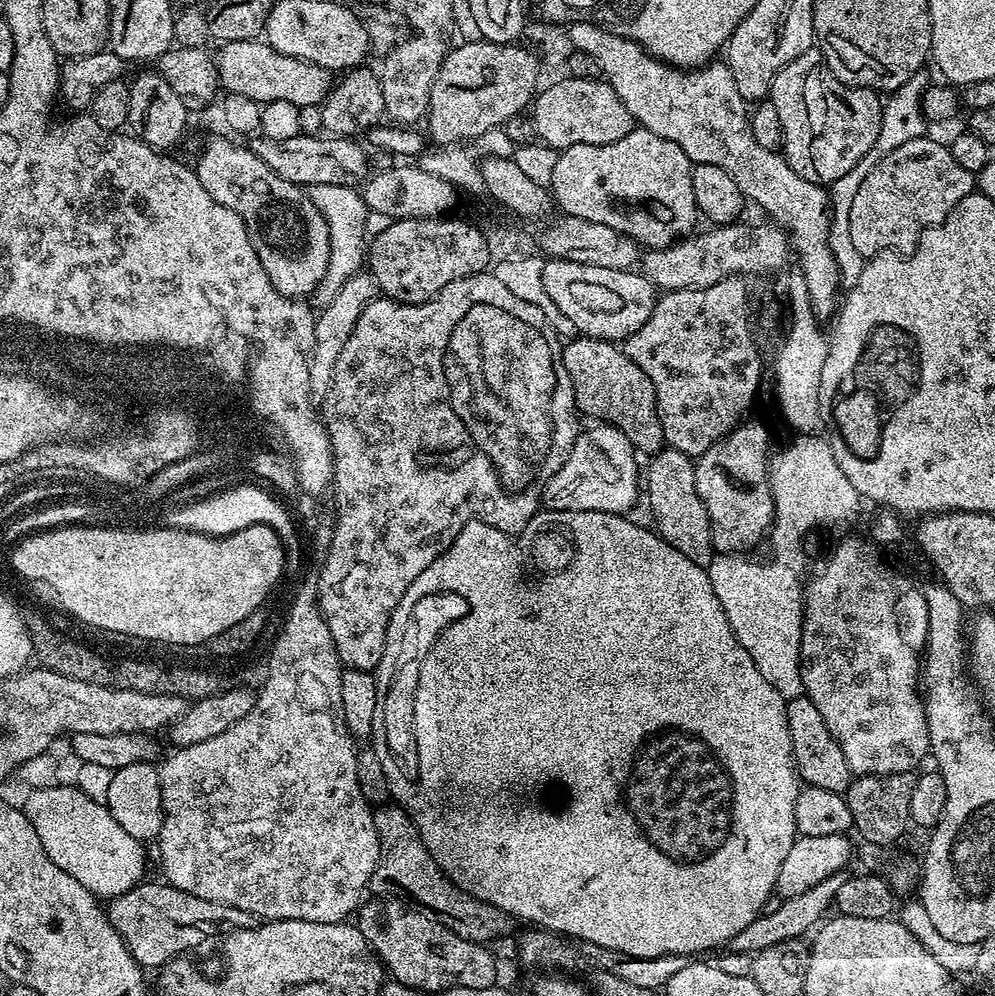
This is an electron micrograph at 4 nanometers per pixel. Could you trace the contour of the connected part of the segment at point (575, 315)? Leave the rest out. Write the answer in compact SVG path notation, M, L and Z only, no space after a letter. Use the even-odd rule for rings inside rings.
M545 259L542 286L554 306L574 322L577 333L613 342L635 334L650 318L658 299L656 285L639 271L606 270L606 266L586 266L569 260Z

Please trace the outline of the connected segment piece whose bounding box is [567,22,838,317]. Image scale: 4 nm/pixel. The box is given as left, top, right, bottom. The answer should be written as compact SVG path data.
M573 23L567 29L573 49L590 54L590 58L594 58L599 75L611 86L614 94L622 98L622 106L630 110L633 121L639 127L682 146L682 150L691 158L693 164L722 166L722 170L726 170L726 174L730 174L730 178L738 182L738 190L742 190L744 197L749 201L757 200L761 210L768 212L767 219L775 227L783 228L785 233L790 234L790 248L795 259L796 256L800 259L798 268L808 286L812 309L819 317L826 315L828 311L831 313L832 299L836 296L838 271L828 246L829 189L823 184L815 184L794 174L794 170L790 170L779 151L763 148L758 146L758 142L754 142L754 134L748 125L749 105L742 98L742 94L738 94L738 86L734 86L734 78L727 63L708 62L701 67L685 70L657 60L655 56L644 51L635 40L624 40L619 34L605 30L599 23L580 23Z

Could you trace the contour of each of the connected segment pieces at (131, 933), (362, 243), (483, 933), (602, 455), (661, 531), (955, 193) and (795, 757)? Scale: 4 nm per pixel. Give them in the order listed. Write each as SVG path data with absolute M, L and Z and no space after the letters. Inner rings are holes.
M146 880L138 883L126 894L113 897L106 906L108 921L118 930L132 956L145 969L163 967L215 936L223 938L231 932L257 928L262 923L259 916L250 914L250 910L226 906L226 902L210 902L206 898L198 898L198 894L186 894L186 890L178 890L167 882L158 882Z
M318 184L311 189L314 206L324 216L328 227L328 269L314 293L314 300L320 306L334 301L335 295L342 290L348 279L359 273L366 264L366 235L364 223L369 213L359 191L343 184Z
M389 802L377 807L372 813L380 843L379 875L381 877L384 875L394 887L401 888L405 892L403 893L405 897L413 896L408 898L415 901L421 909L443 920L447 928L458 934L458 938L466 938L475 944L488 946L494 938L513 935L517 931L515 928L518 927L516 917L498 906L474 898L471 892L464 892L456 885L440 869L430 850L424 845L411 815L403 807L395 808L394 804Z
M597 423L577 435L570 458L562 462L562 470L550 478L540 494L540 503L553 512L627 513L628 507L642 492L642 468L636 465L638 453L630 438L613 424Z
M665 447L651 457L646 464L646 496L648 508L652 511L651 523L658 535L670 542L678 554L686 554L694 562L707 570L714 555L712 546L712 527L706 514L706 506L696 489L696 466L693 457L678 450ZM656 523L656 524L655 524Z
M928 139L905 142L886 154L860 185L858 194L851 203L849 216L851 241L861 256L871 258L880 252L910 254L916 249L920 233L942 223L954 210L954 206L958 206L962 198L971 196L977 187L977 177L970 170L958 166L958 162L954 162L954 154L947 143L939 144L936 140Z
M807 694L787 701L786 722L790 730L792 761L796 763L797 777L810 787L822 787L841 794L847 790L854 777L846 762L846 754L842 754L842 746L838 746L834 734L830 734L826 721L822 719L818 706L814 706Z

